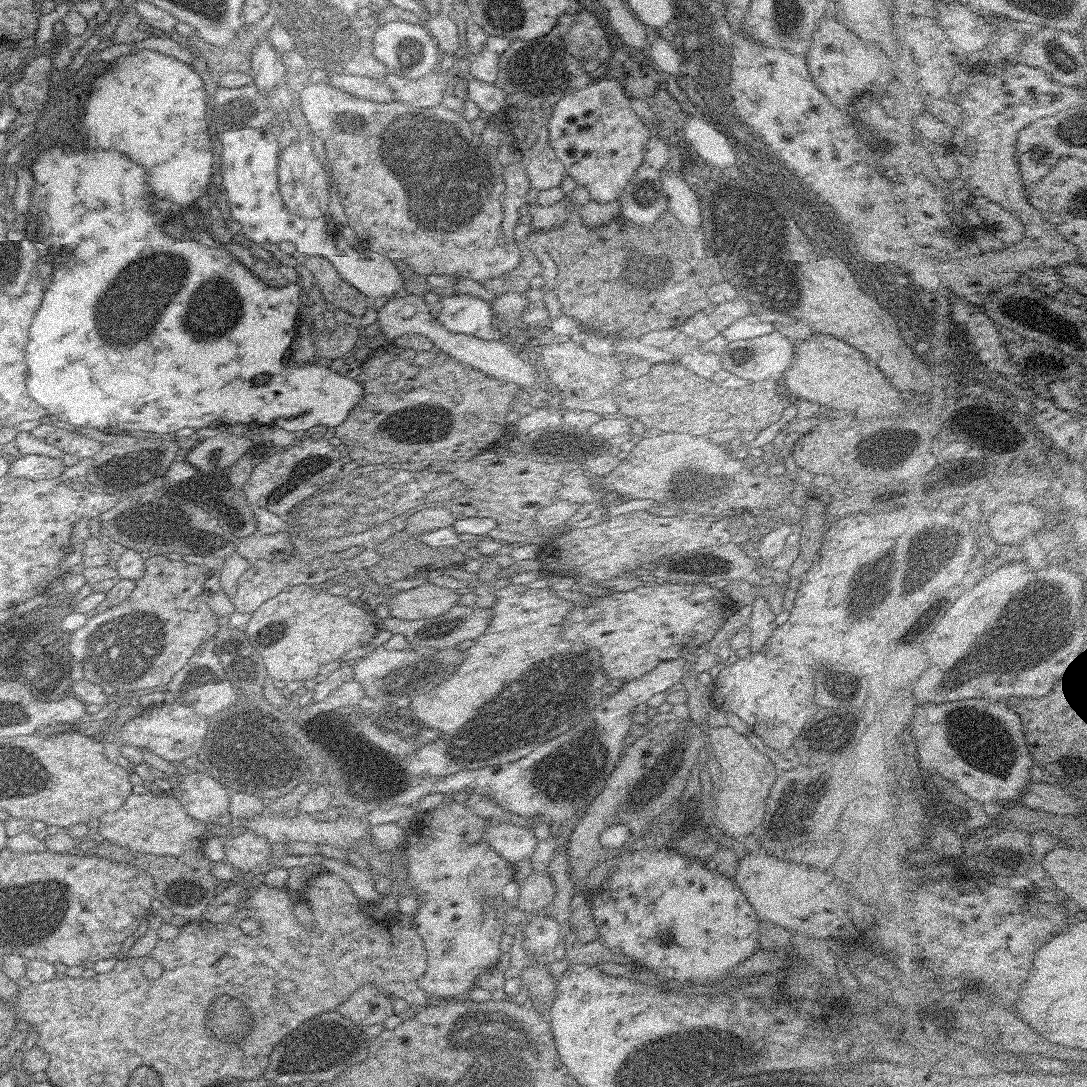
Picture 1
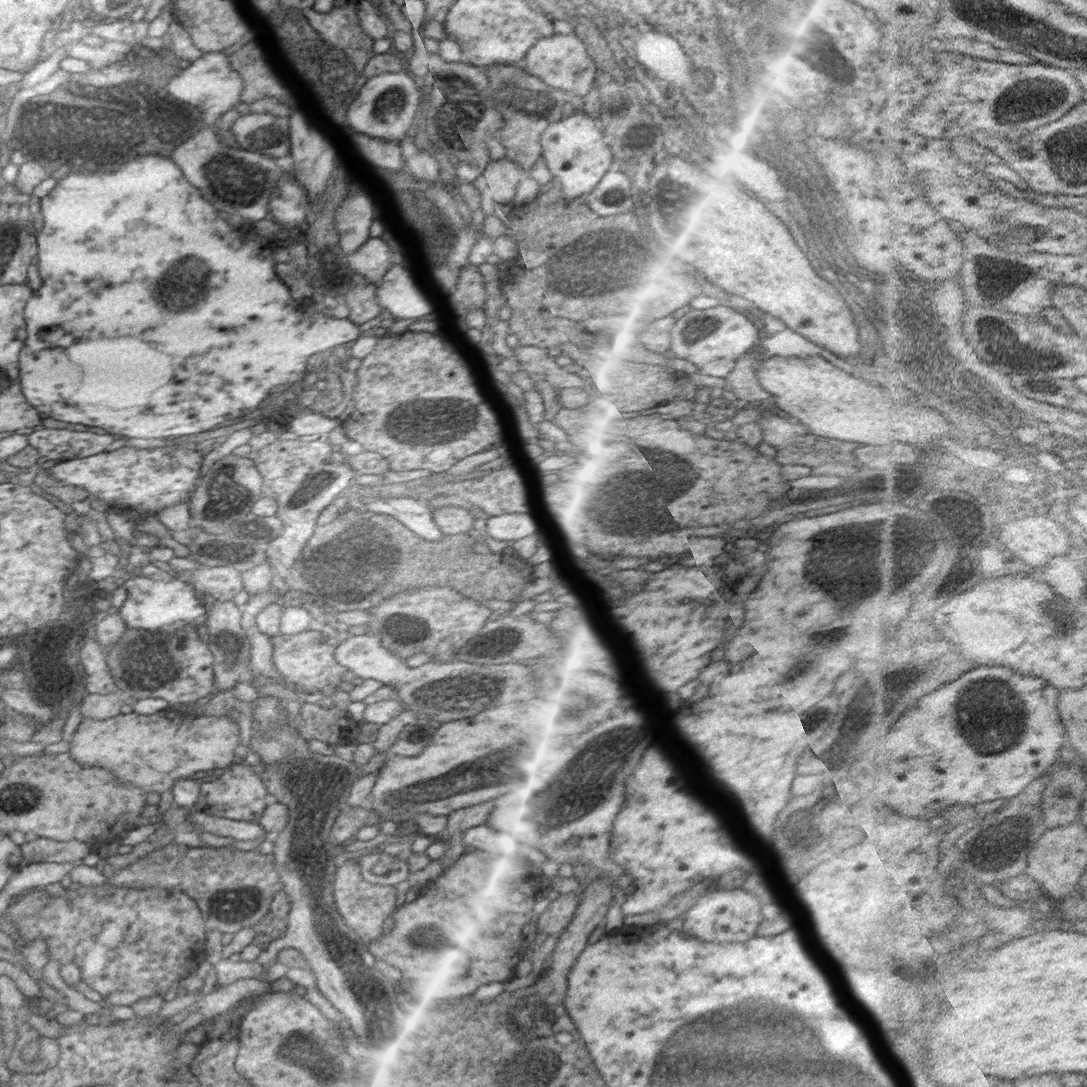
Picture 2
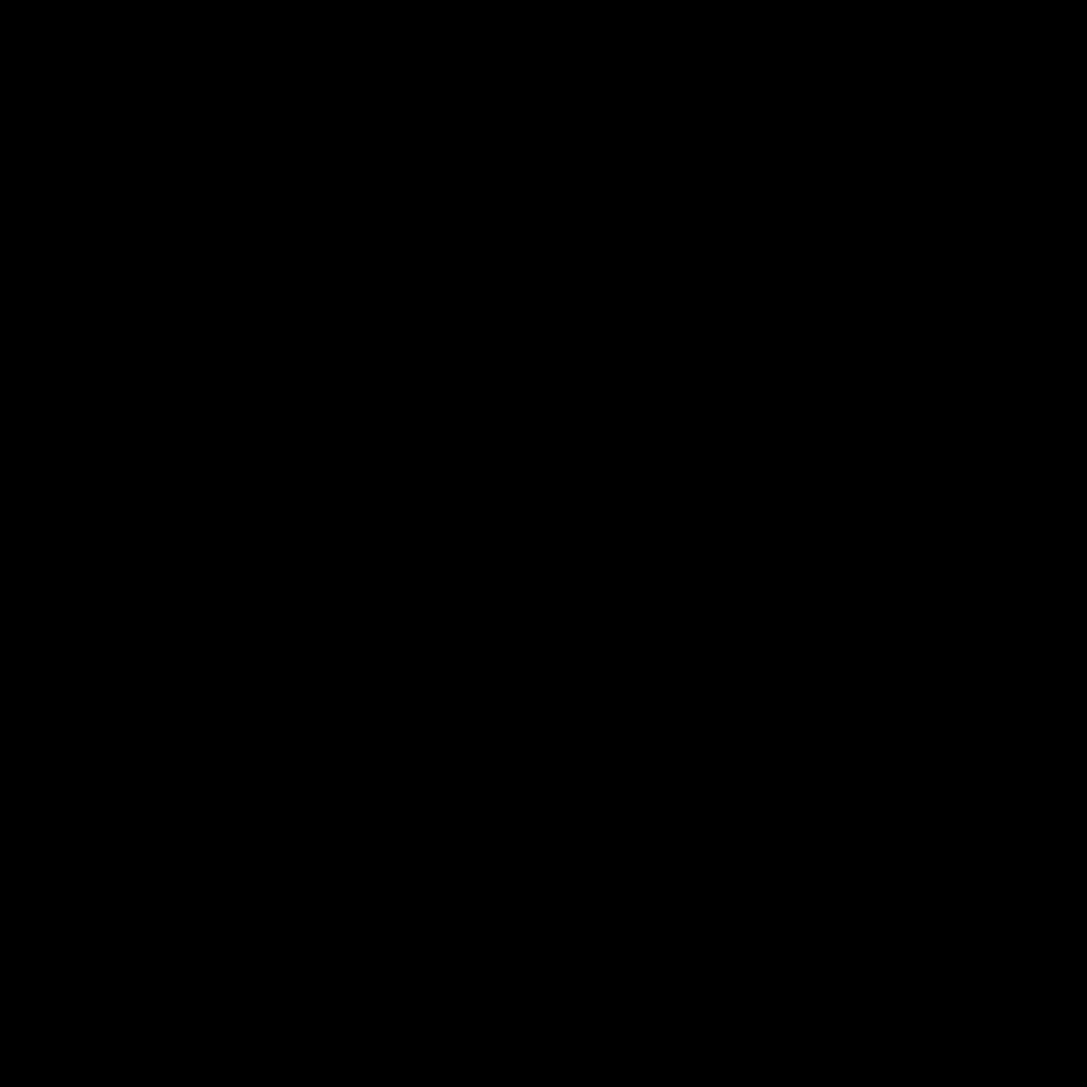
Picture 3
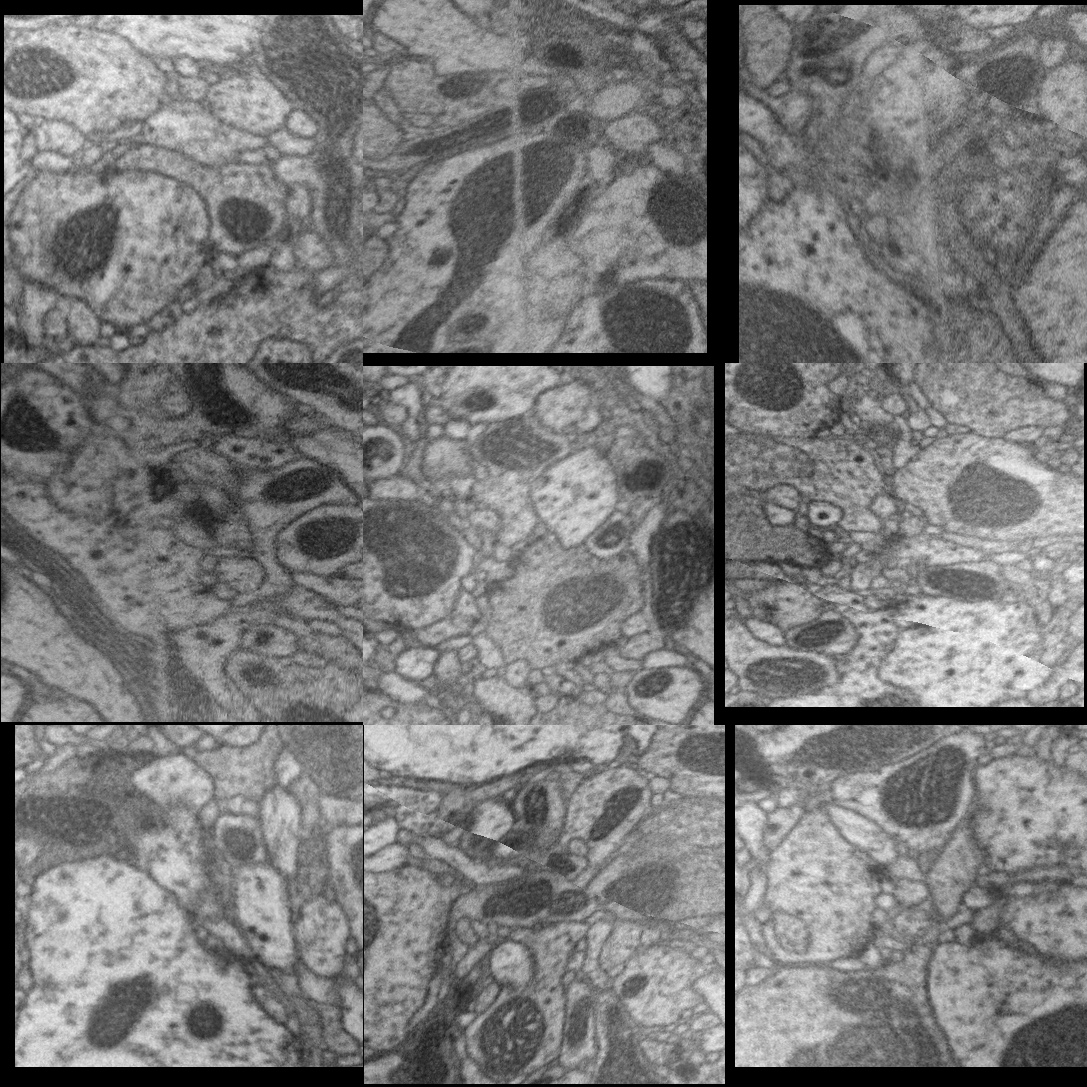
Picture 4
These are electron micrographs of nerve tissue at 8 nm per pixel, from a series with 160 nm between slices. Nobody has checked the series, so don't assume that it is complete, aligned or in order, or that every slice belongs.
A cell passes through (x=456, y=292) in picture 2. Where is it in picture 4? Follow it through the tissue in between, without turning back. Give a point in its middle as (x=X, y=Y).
(x=465, y=615)

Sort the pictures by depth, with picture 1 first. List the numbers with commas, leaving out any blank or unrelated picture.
1, 4, 2

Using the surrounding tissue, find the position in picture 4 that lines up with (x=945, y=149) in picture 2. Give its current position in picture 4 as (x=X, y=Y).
(x=202, y=536)

